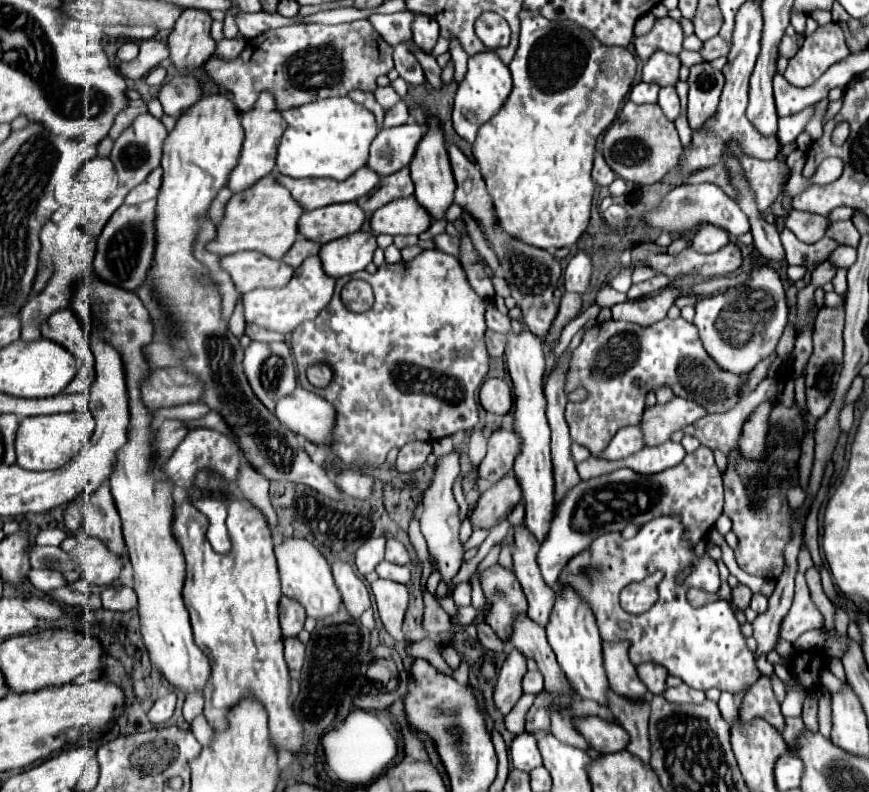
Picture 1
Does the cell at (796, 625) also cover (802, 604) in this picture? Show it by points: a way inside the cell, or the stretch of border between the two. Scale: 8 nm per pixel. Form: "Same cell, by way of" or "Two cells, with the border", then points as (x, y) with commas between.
Same cell, by way of (798, 614)

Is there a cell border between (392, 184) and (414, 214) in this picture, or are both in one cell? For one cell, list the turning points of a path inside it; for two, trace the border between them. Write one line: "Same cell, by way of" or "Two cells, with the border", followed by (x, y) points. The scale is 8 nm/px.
Two cells, with the border (369, 216), (372, 215), (375, 211), (377, 211), (377, 209), (383, 208), (385, 205), (391, 204), (391, 201), (396, 201), (399, 199), (414, 196)

